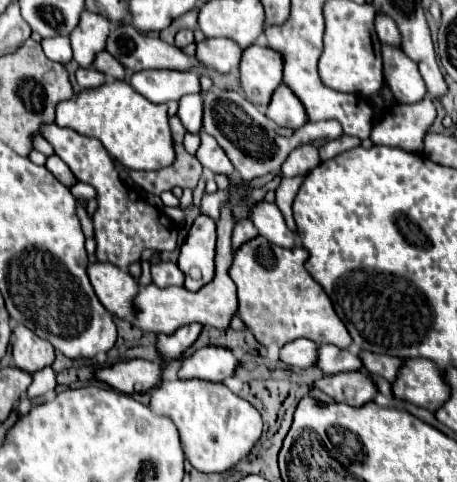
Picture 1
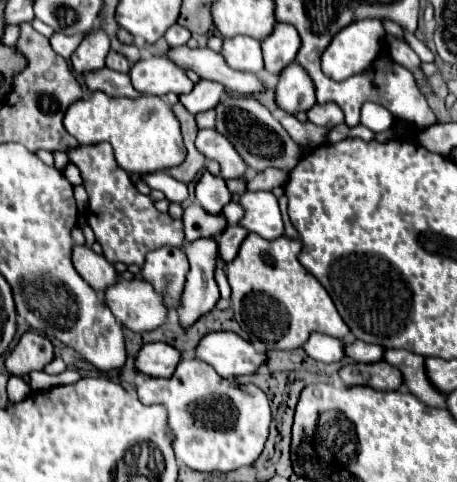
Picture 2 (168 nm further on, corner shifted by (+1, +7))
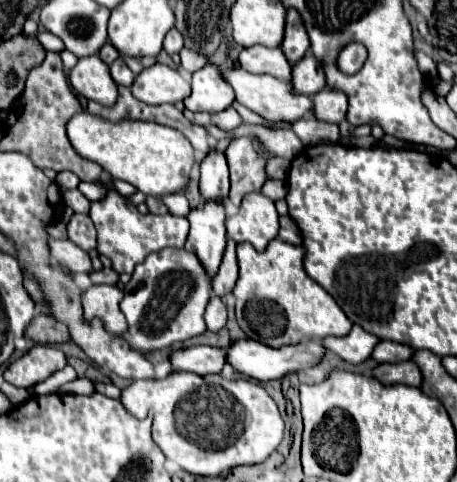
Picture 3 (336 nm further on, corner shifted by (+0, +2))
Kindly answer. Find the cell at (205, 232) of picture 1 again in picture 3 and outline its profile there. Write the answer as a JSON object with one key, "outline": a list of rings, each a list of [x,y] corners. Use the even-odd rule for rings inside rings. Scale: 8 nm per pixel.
{"outline":[[[214,147],[200,163],[200,193],[204,199],[224,201],[228,197],[228,161]]]}

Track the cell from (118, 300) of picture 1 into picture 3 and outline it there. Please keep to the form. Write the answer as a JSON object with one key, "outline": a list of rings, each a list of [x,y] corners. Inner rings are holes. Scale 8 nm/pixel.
{"outline":[[[50,239],[48,241],[50,255],[54,261],[58,261],[62,267],[70,269],[72,273],[90,273],[90,257],[86,251],[82,251],[78,245],[74,245],[68,239]]]}

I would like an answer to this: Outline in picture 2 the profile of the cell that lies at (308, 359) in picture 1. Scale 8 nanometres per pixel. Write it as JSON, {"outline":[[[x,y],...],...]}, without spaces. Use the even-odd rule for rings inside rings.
{"outline":[[[311,332],[307,342],[301,346],[301,350],[313,360],[337,362],[343,358],[343,340],[325,336],[321,332]]]}

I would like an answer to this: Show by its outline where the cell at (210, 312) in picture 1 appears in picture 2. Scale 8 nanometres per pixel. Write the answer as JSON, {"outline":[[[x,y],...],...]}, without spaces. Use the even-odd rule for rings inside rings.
{"outline":[[[143,278],[119,280],[113,288],[103,292],[103,300],[115,318],[133,332],[147,332],[163,326],[171,310],[165,294],[155,292],[153,284]]]}

